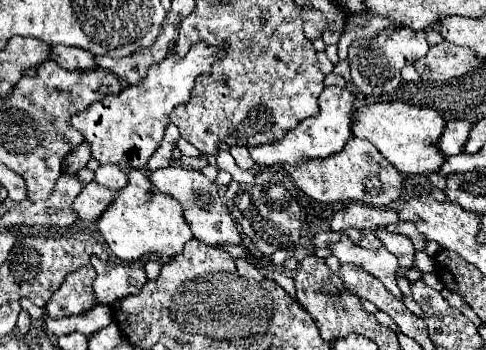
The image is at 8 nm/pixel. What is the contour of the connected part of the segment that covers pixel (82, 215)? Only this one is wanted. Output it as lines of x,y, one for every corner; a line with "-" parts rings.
92,181
92,183
84,185
80,195
72,203
72,211
78,215
78,219
96,221
102,215
104,207
114,199
114,193
116,191
100,187
96,181

